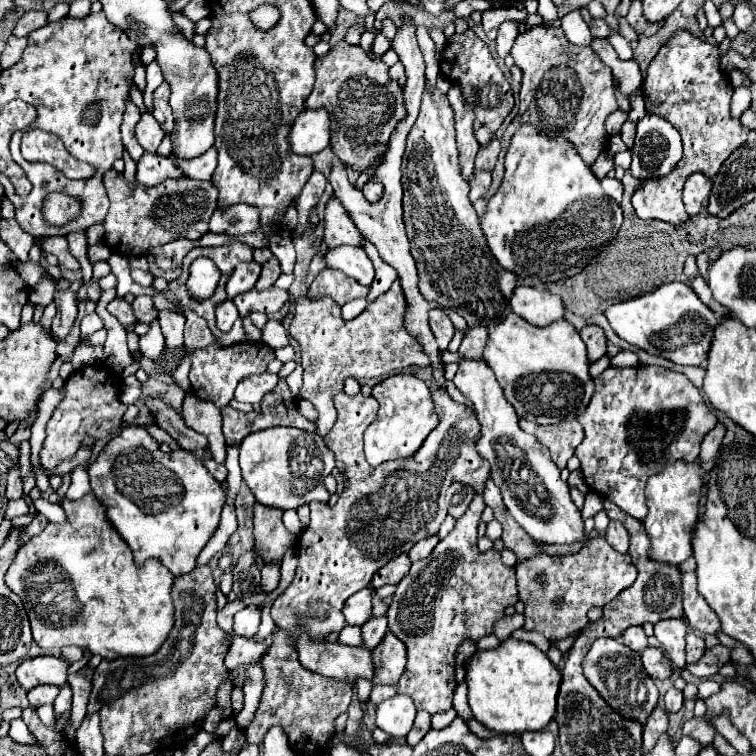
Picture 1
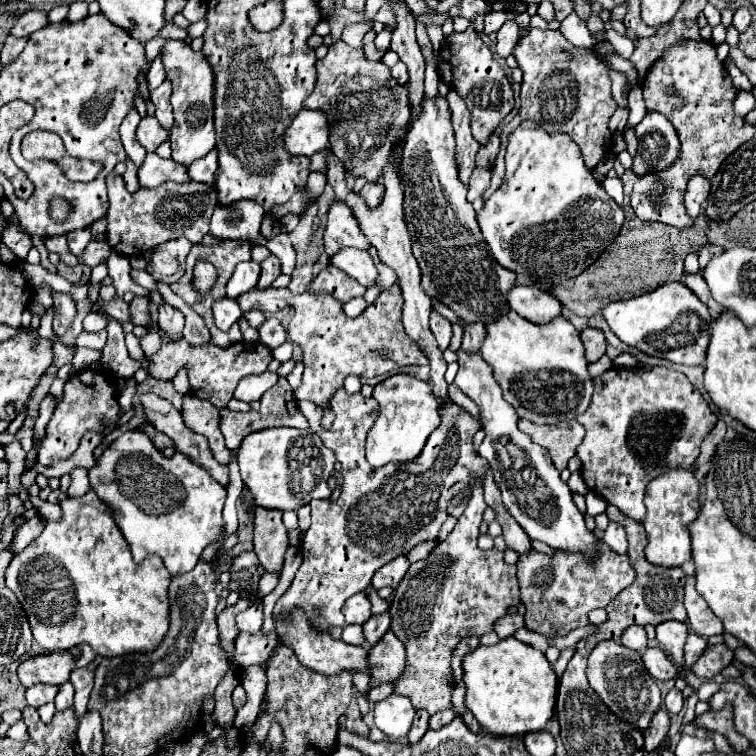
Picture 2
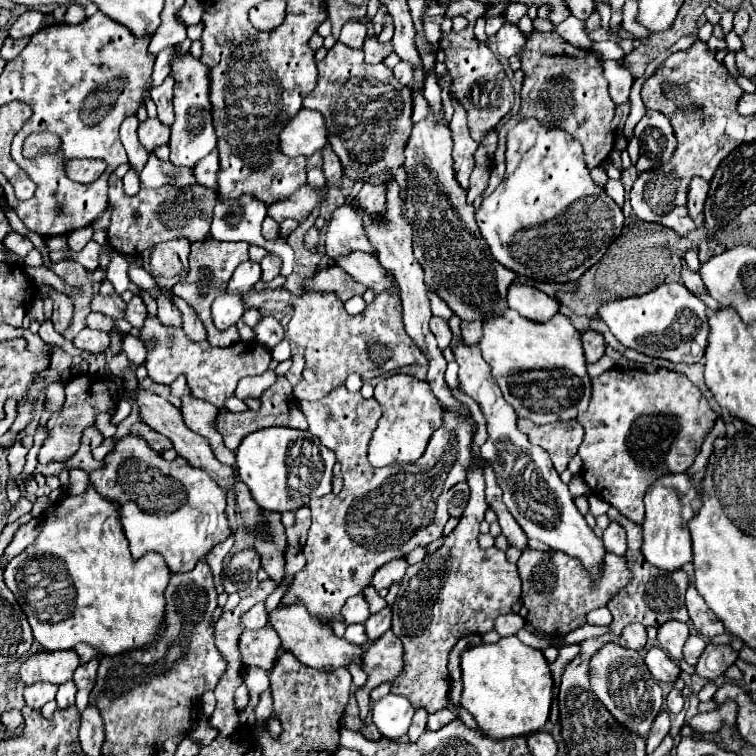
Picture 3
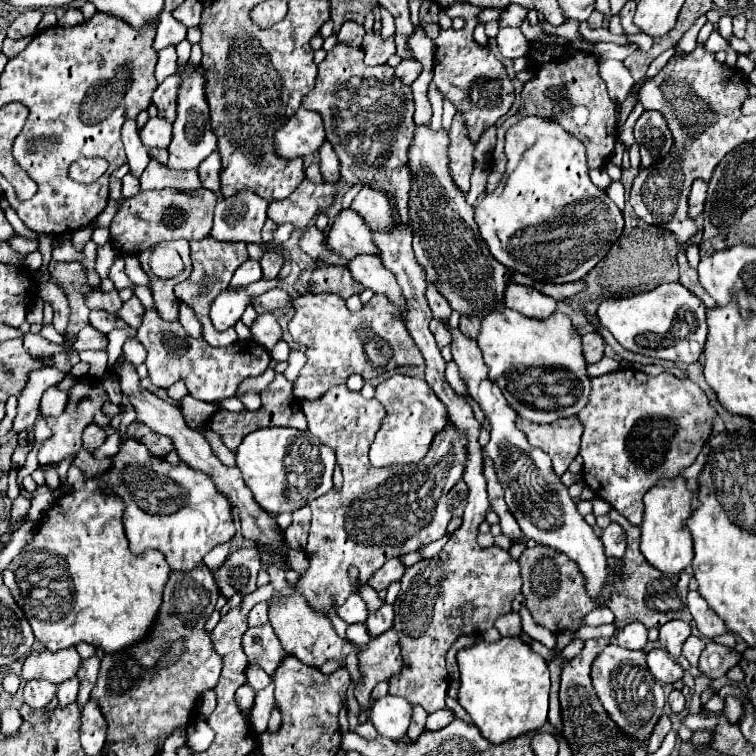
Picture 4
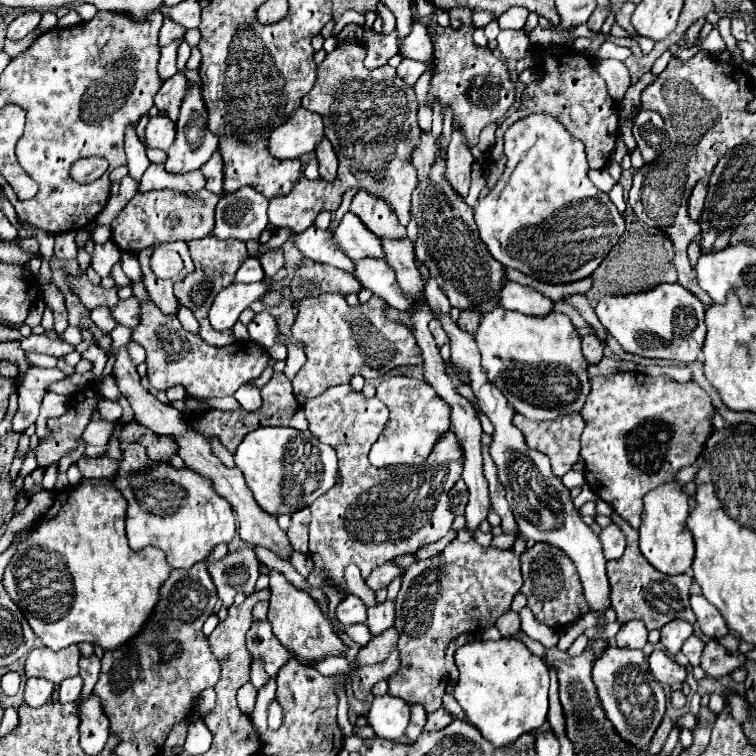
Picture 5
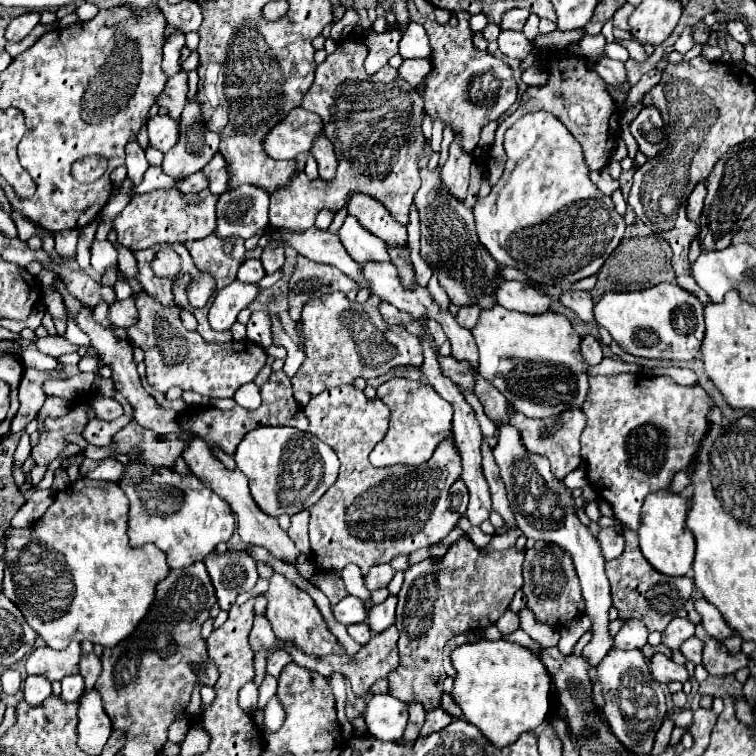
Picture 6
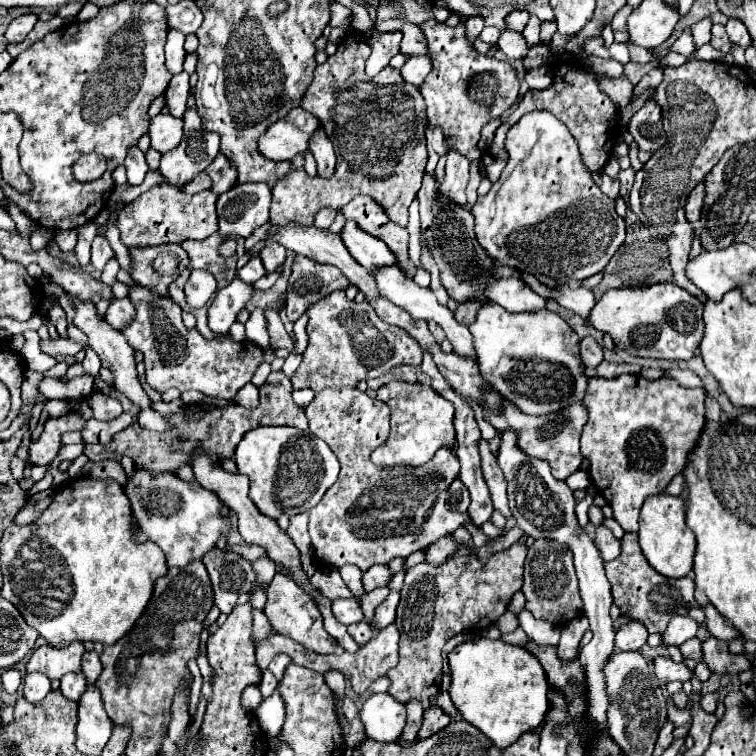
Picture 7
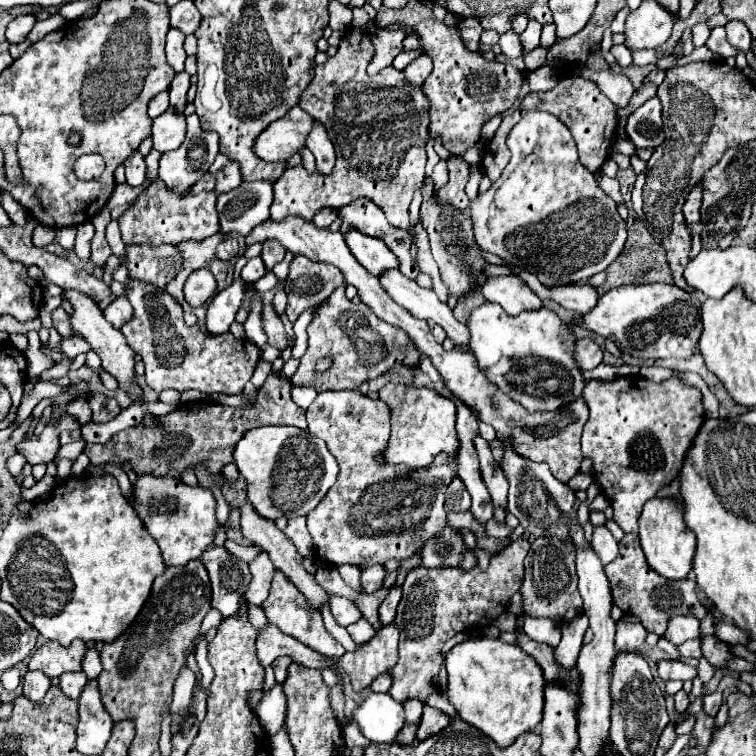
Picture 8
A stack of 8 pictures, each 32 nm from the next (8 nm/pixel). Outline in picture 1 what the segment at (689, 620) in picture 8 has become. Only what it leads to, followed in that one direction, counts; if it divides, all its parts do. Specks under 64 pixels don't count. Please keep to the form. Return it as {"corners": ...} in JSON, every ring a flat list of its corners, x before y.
{"corners":[[680,618,660,620,654,624,654,636,660,642,662,650,668,654,670,662,676,668,684,668,684,636,686,636,686,622]]}

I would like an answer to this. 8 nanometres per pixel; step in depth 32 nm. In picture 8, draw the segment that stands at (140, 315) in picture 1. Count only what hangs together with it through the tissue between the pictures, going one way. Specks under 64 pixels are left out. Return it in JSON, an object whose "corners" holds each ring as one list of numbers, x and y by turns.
{"corners":[[116,298,106,310,104,310,104,318,114,326,114,328,122,328,130,318,132,318,132,304,126,298]]}

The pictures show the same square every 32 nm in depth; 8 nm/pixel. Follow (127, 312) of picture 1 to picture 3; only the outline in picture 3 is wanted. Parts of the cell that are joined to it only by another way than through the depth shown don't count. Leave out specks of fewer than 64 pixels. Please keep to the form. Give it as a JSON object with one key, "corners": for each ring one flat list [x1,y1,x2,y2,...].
{"corners":[[98,294,98,296,92,298,90,308,92,308,92,312,102,312,102,314,114,318,114,320,120,320,120,318,124,318,126,302,118,294,112,294,108,298,104,298,104,296]]}

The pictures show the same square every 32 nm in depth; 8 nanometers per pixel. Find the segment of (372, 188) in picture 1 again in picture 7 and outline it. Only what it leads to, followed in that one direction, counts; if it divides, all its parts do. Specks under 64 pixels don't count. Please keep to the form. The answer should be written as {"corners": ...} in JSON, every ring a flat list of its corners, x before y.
{"corners":[[366,195,354,196,342,208,342,212,346,218,356,220,356,224,360,224,360,228,364,228,368,234,383,240,396,255,401,270,407,277,414,278,416,268,409,257,409,234,406,228,390,221,384,209]]}

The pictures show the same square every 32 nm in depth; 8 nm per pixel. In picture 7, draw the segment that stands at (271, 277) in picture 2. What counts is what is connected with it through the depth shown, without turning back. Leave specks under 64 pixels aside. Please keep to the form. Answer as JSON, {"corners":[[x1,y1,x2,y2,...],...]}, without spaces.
{"corners":[[266,240,266,246,260,252,260,258,264,262,266,272,274,272,278,266,286,260,286,248,282,244,276,244,274,240]]}

